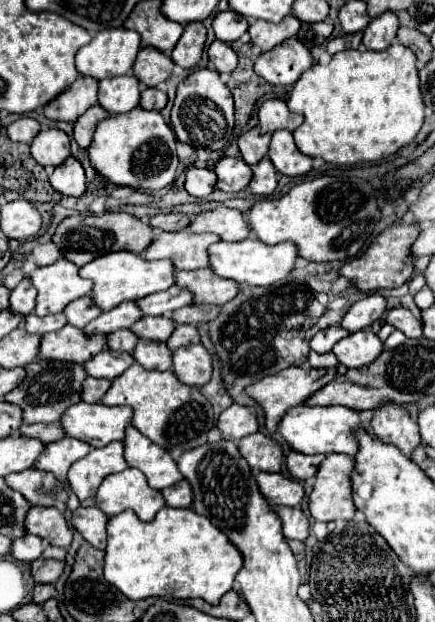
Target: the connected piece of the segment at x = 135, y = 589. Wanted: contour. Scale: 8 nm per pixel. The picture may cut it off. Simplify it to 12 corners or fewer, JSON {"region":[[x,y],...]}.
{"region":[[207,517],[107,523],[105,579],[129,599],[233,589],[243,555]]}

